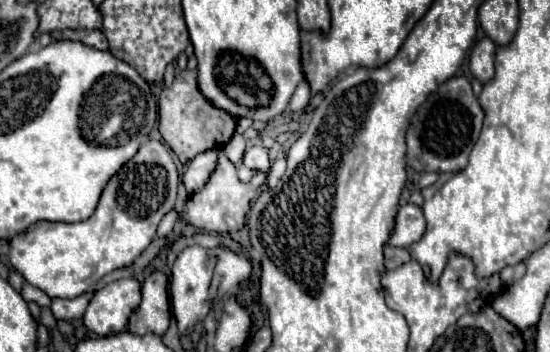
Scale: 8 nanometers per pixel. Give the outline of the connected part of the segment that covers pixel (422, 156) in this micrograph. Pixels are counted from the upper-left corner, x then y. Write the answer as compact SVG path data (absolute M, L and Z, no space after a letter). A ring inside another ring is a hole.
M464 76L446 80L412 116L406 132L406 162L416 172L460 172L468 164L468 156L480 136L484 112Z

